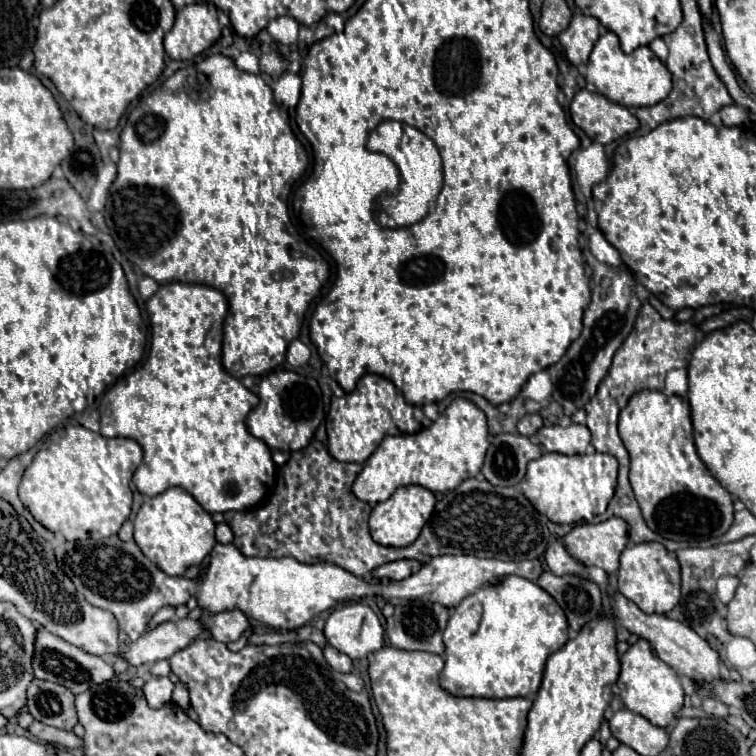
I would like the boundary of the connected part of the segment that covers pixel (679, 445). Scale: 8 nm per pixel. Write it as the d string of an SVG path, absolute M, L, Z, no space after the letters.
M641 390L619 412L619 436L631 456L629 482L647 526L667 540L723 536L733 524L731 494L709 474L693 444L689 402L657 390Z

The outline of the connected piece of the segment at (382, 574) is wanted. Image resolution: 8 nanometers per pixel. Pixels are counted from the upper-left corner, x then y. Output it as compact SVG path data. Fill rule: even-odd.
M395 560L395 562L387 562L379 568L375 568L371 572L371 576L377 580L389 578L391 582L399 582L399 580L405 580L411 574L419 572L419 568L421 568L421 562L417 562L417 560Z

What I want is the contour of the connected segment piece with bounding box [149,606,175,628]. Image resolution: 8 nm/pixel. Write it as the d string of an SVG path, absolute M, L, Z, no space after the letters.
M163 606L155 616L153 616L153 620L151 620L151 628L153 626L157 626L157 624L161 624L161 622L167 622L167 620L175 620L175 608L173 606Z

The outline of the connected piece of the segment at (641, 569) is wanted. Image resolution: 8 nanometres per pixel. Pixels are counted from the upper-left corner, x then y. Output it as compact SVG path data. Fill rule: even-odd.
M657 542L627 546L621 554L619 592L629 600L633 600L645 614L667 614L681 596L679 562L673 556L669 556L665 546Z

